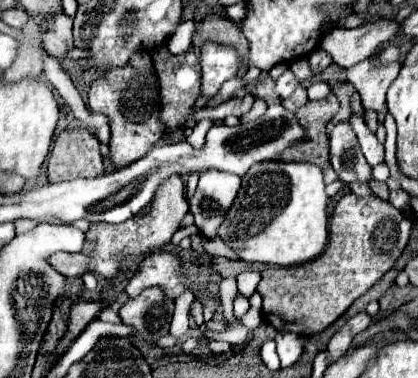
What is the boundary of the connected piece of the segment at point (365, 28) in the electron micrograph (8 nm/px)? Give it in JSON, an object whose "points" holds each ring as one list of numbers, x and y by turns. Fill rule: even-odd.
{"points":[[387,19,375,23,365,23,355,29,335,27,331,33,323,35,319,49,325,49,333,63,341,67,353,67,355,63,377,53,379,45,391,41,399,31,399,25]]}

